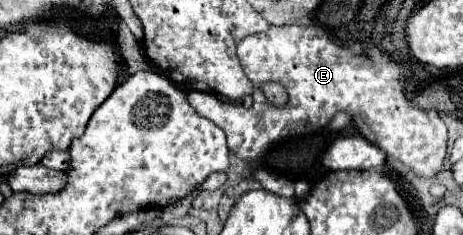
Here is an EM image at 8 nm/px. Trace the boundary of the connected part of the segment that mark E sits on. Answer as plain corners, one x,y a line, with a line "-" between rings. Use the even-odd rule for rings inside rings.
293,24
293,26
271,26
267,32
259,32
243,38
237,44
237,58
241,62
245,76
255,86
251,94
253,96
251,108
245,108
243,104
237,104
237,102
223,102
215,94
205,94
205,92
189,92
189,104
195,108
197,114
209,118
225,132
227,146
239,160
253,164
261,160
273,148
273,144
291,136
303,136
303,134
313,134
317,130
323,130
337,112
347,112
353,118
357,130
371,144
379,146
387,156
403,162
417,176
435,180
437,174
443,170
443,162
447,154
445,122
441,120
437,110
421,110
411,100
407,100
401,88
401,64
379,46
373,46
369,54
365,52
355,54
349,46
337,44
331,38
331,34
321,26
-
267,82
277,82
287,90
287,96
289,96
287,104
279,108
267,100
265,92
261,90
261,86

